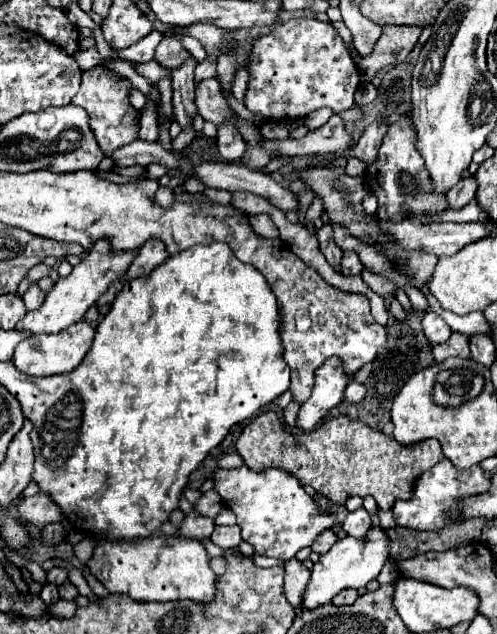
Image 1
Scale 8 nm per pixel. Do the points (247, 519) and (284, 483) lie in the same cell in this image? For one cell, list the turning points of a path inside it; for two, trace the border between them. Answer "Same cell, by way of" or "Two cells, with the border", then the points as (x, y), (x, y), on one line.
Same cell, by way of (265, 498)

